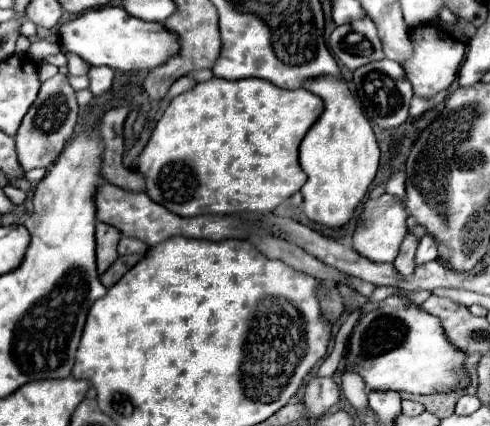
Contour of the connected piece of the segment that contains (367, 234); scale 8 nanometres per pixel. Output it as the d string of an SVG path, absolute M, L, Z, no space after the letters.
M381 195L377 201L367 201L353 233L353 249L373 263L389 263L397 257L401 239L407 231L407 211L391 195Z

